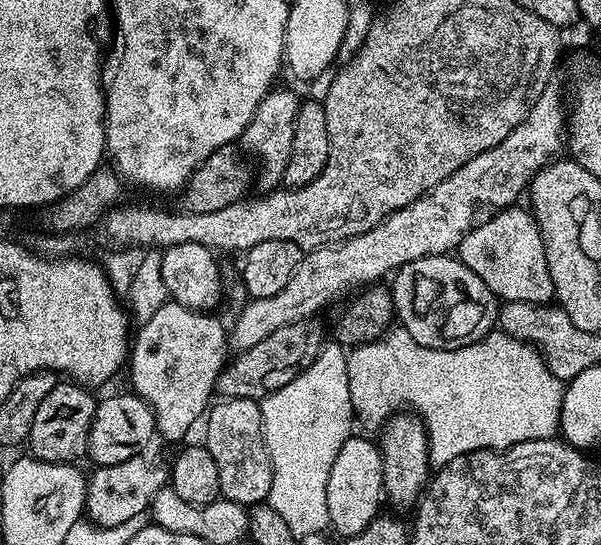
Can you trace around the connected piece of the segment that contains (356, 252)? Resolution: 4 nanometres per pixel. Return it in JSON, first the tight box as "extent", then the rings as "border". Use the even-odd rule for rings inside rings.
{"extent":[229,87,568,353],"border":[[[554,87],[545,88],[524,121],[510,131],[504,141],[469,159],[416,202],[394,211],[363,235],[356,235],[339,245],[309,249],[280,294],[245,301],[242,313],[235,318],[234,325],[229,325],[229,347],[235,353],[248,350],[256,346],[256,342],[264,342],[264,338],[268,338],[272,330],[280,330],[280,326],[311,319],[320,308],[352,286],[358,288],[377,283],[385,279],[386,274],[391,275],[408,262],[422,257],[447,255],[457,249],[475,224],[483,224],[494,213],[515,205],[535,173],[551,163],[564,148],[568,122],[566,105],[562,102],[561,90]]]}

